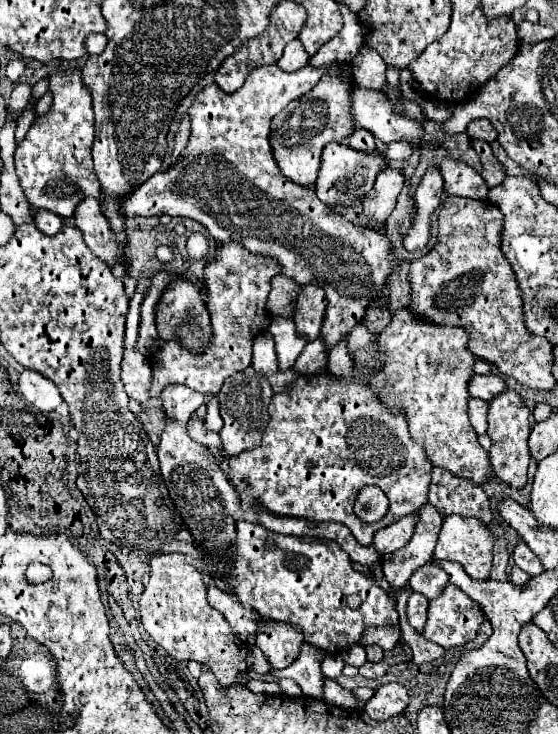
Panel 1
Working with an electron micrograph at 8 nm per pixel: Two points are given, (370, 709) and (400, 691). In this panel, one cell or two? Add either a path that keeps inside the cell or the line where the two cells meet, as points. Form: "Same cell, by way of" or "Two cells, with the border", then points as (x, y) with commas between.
Same cell, by way of (369, 708), (383, 692)

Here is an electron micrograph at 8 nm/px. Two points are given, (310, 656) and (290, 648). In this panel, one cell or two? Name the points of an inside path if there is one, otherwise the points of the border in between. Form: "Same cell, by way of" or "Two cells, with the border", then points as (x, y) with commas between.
Two cells, with the border (272, 669), (279, 670), (289, 667), (296, 659), (298, 659), (298, 656), (300, 655), (302, 646), (304, 645), (305, 641)

